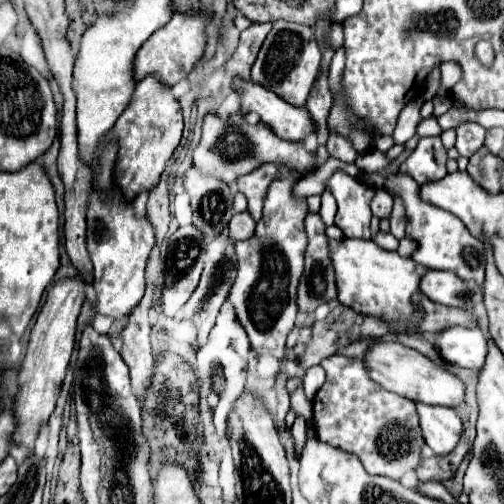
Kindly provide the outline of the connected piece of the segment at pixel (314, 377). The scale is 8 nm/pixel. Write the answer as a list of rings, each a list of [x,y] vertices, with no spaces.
[[[314,366],[314,368],[308,368],[308,370],[306,370],[304,390],[306,390],[306,396],[308,396],[308,398],[312,398],[312,396],[320,390],[324,378],[326,378],[326,374],[324,374],[322,366]]]

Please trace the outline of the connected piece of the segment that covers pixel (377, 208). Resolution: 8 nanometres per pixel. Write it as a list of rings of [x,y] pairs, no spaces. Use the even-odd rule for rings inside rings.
[[[380,188],[372,200],[372,214],[382,220],[390,218],[390,212],[392,212],[392,196]]]

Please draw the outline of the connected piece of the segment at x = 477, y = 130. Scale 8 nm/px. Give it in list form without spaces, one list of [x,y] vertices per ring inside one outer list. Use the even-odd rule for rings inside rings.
[[[466,122],[460,124],[456,128],[456,150],[460,152],[460,156],[470,158],[482,144],[484,144],[484,128],[480,124],[474,122]]]

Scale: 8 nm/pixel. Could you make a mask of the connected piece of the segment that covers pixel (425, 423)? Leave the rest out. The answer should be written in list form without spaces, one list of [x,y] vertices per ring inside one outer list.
[[[418,404],[416,410],[420,416],[420,430],[424,442],[434,450],[434,454],[444,456],[452,452],[462,434],[462,420],[454,408],[440,408]]]

